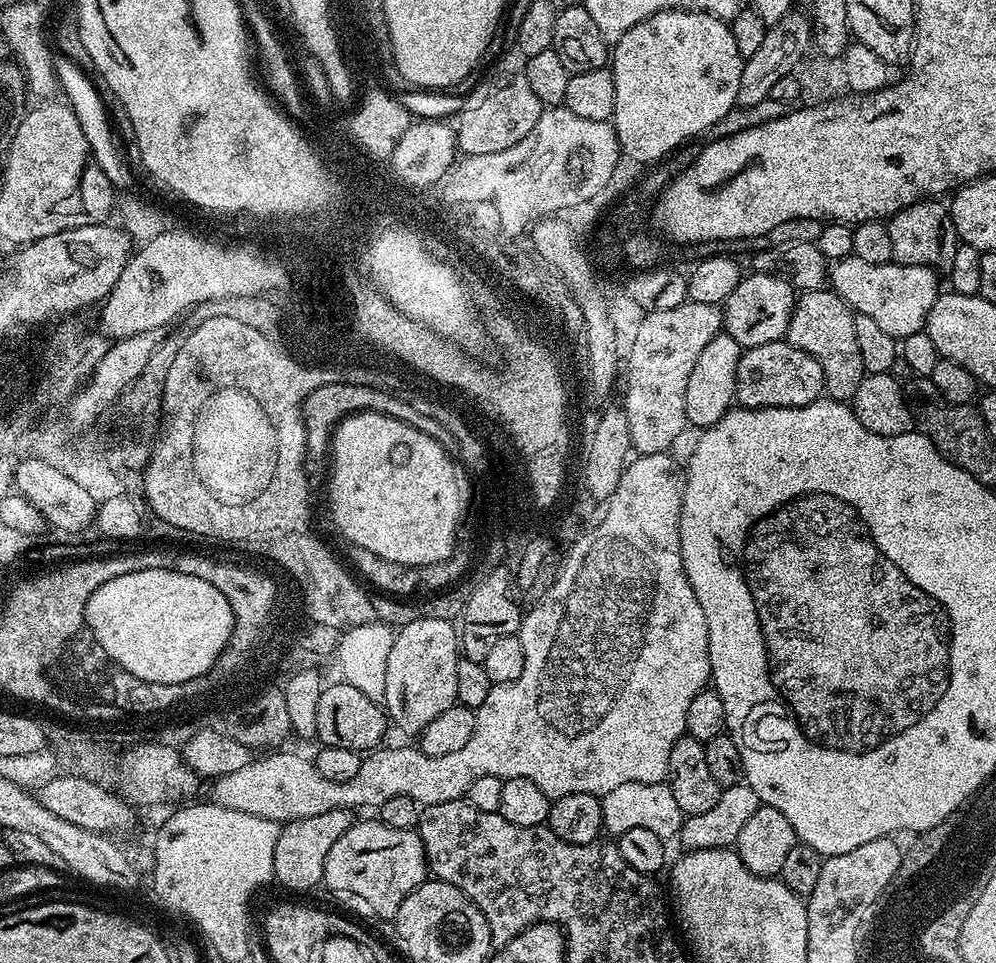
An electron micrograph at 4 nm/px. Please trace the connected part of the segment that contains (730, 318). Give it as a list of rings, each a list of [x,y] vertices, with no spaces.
[[[752,272],[745,275],[738,282],[738,286],[734,286],[734,294],[730,294],[730,298],[722,305],[723,331],[730,338],[734,338],[734,342],[738,342],[741,349],[762,346],[766,342],[785,339],[788,323],[792,317],[792,310],[796,307],[797,299],[797,293],[783,276],[770,272]]]

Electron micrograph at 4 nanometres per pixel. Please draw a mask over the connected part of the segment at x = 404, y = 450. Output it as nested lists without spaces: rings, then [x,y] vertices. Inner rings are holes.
[[[357,412],[355,416],[346,416],[336,425],[336,431],[332,434],[330,441],[330,456],[332,452],[332,473],[328,476],[328,512],[336,523],[336,528],[349,541],[349,545],[357,548],[371,550],[378,554],[378,558],[386,558],[390,562],[399,564],[425,564],[429,558],[439,559],[444,551],[452,545],[452,519],[454,510],[451,502],[453,500],[452,488],[456,482],[457,475],[452,473],[452,467],[457,461],[444,453],[444,448],[432,436],[419,432],[415,423],[410,422],[407,428],[400,428],[399,419],[395,416],[383,416],[373,412]]]

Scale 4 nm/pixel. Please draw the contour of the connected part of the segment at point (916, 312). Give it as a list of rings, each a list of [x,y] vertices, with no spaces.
[[[850,255],[835,261],[830,268],[831,291],[847,302],[853,313],[874,318],[886,334],[903,338],[921,331],[927,325],[934,302],[942,294],[937,269],[932,266],[909,264],[875,264],[862,262],[862,258]]]

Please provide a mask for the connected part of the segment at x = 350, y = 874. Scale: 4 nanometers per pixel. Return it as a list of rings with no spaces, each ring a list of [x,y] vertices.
[[[379,818],[354,822],[338,842],[326,854],[326,866],[324,867],[323,887],[330,891],[345,896],[348,900],[357,900],[365,904],[374,915],[380,920],[395,921],[402,902],[409,896],[418,885],[429,879],[428,859],[426,850],[422,846],[422,838],[416,830],[398,830],[386,826]]]

